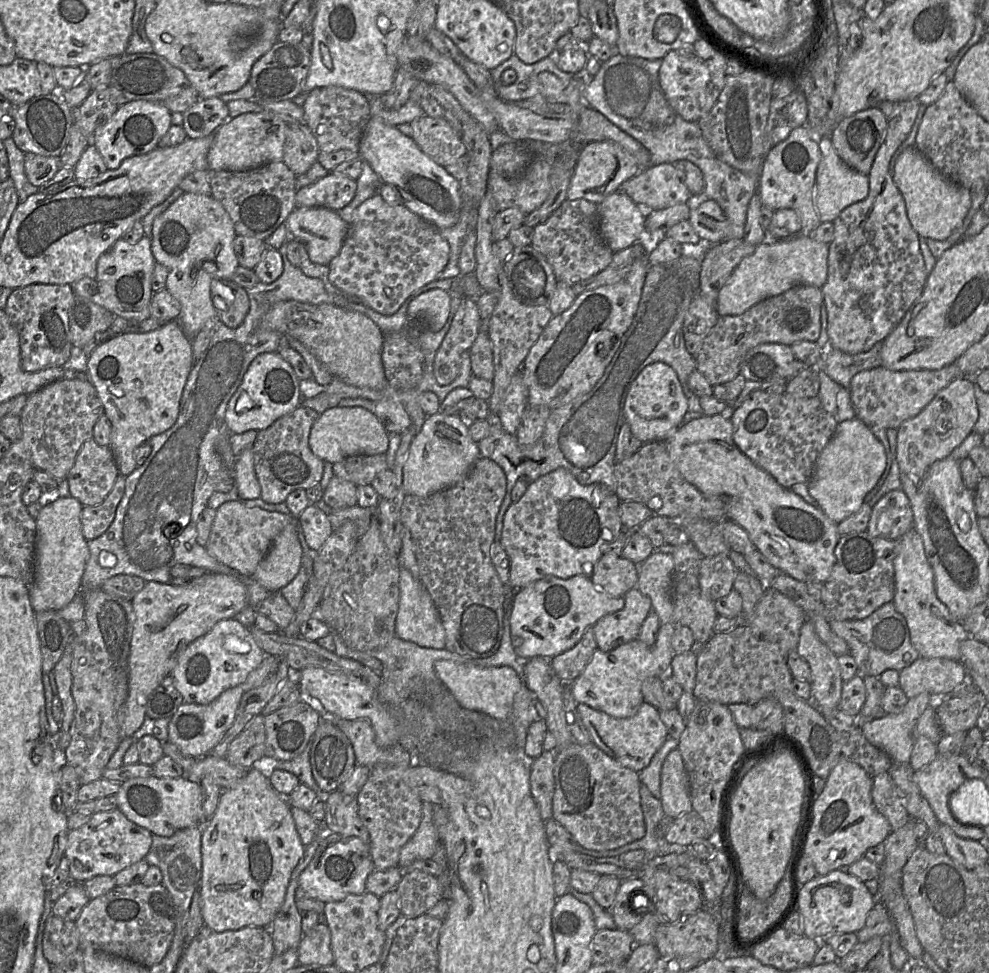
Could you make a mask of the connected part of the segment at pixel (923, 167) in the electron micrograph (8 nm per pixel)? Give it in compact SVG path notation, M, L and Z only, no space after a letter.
M915 146L906 148L898 157L893 180L901 192L907 216L917 234L926 239L943 241L958 228L971 207L971 192L946 179Z

